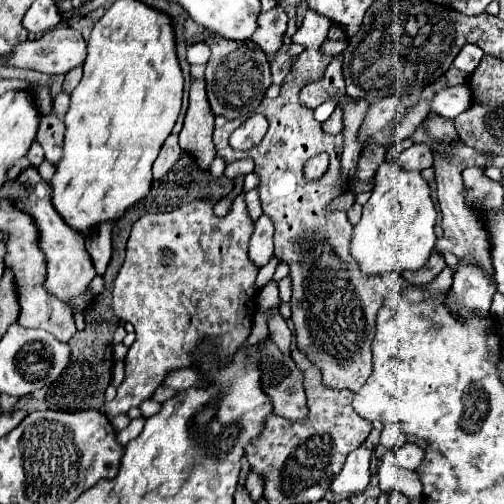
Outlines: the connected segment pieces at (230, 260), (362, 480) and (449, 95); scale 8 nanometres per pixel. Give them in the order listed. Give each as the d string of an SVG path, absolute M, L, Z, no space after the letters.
M244 194L234 200L228 216L224 218L216 218L212 208L214 204L210 204L210 200L194 200L192 204L176 208L174 212L146 214L132 226L126 260L114 280L112 308L120 320L130 322L136 328L136 340L128 348L124 360L126 380L118 386L116 398L104 406L108 418L124 414L152 398L156 388L172 370L194 366L198 346L204 338L216 344L212 354L220 360L220 364L230 364L238 346L250 334L258 296L258 290L254 290L258 268L248 258L248 240L254 232L254 222L248 216Z
M364 446L350 452L344 468L334 476L328 490L334 492L334 494L344 494L344 496L364 492L364 488L370 482L370 472L368 472L370 454L372 454L372 450L368 450Z
M464 82L464 84L444 88L442 92L438 92L434 96L430 110L440 116L446 116L446 118L456 118L470 106L472 106L472 88L468 82Z

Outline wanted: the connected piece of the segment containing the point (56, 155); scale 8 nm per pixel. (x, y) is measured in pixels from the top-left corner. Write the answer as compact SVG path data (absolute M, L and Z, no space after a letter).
M56 114L44 116L40 120L40 130L36 132L36 142L44 148L44 158L52 164L60 160L64 140L64 122L58 120Z

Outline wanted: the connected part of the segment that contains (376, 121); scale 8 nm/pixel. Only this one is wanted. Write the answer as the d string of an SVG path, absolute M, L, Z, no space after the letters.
M386 96L386 98L370 104L366 118L360 126L360 136L358 136L360 142L364 142L368 136L372 136L380 128L384 128L396 116L396 108L398 108L398 96Z

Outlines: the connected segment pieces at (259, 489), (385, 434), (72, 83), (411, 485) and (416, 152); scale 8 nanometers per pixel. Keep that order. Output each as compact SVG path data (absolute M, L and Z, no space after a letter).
M250 470L248 476L246 476L246 488L252 494L252 500L258 500L262 496L262 492L264 492L264 480L262 480L262 476L258 476L256 472Z
M386 424L384 430L382 430L382 434L380 434L380 438L384 438L384 444L386 444L386 446L398 446L398 444L400 444L398 438L406 438L406 436L400 432L398 426Z
M76 66L72 72L66 74L66 80L64 80L64 92L72 92L72 90L78 86L80 78L82 78L82 66Z
M386 450L378 466L378 486L382 492L400 492L410 500L422 498L422 488L416 472L408 472L396 464L394 450Z
M412 144L408 150L402 150L398 164L404 170L424 170L432 166L432 150L428 144Z

